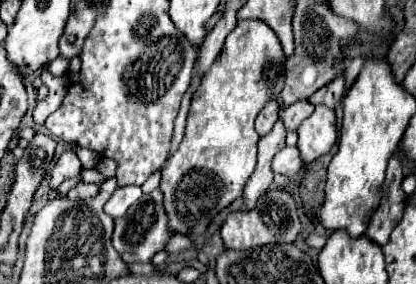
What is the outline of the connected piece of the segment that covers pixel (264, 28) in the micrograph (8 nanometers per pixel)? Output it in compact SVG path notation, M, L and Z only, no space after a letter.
M259 19L239 21L235 29L227 35L223 49L211 69L205 73L199 89L195 91L187 115L185 137L175 155L161 169L161 185L165 197L165 211L169 217L169 227L177 233L197 235L207 229L211 219L227 207L231 201L241 197L245 181L249 181L255 159L257 159L257 141L259 135L253 127L257 113L267 105L267 101L277 99L283 89L283 67L285 55L275 31Z

